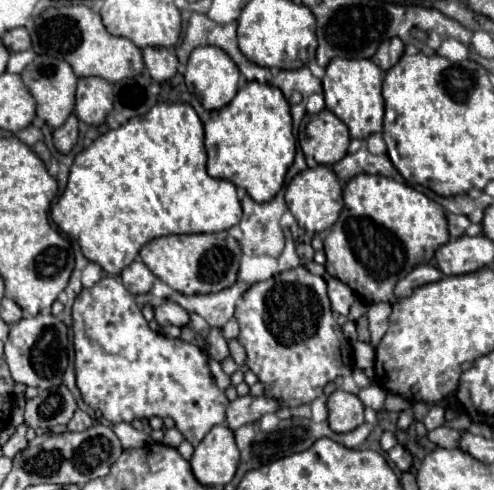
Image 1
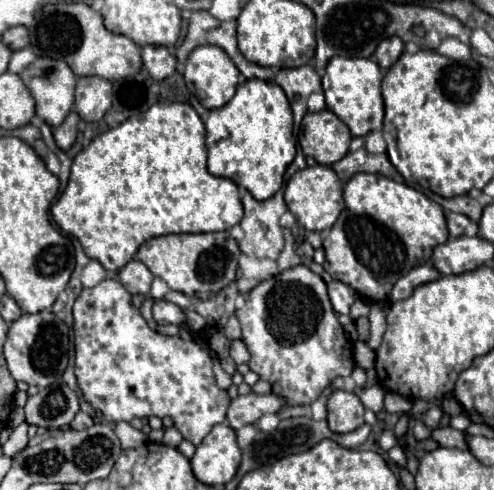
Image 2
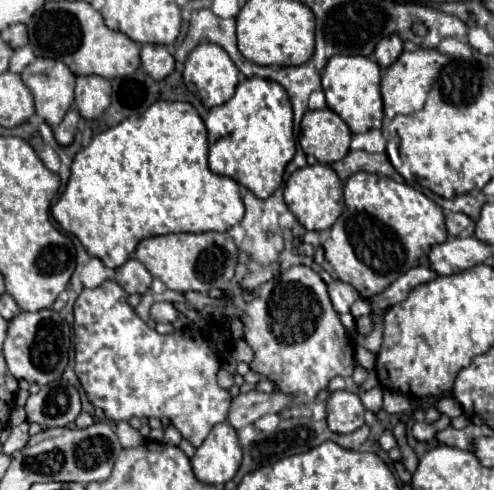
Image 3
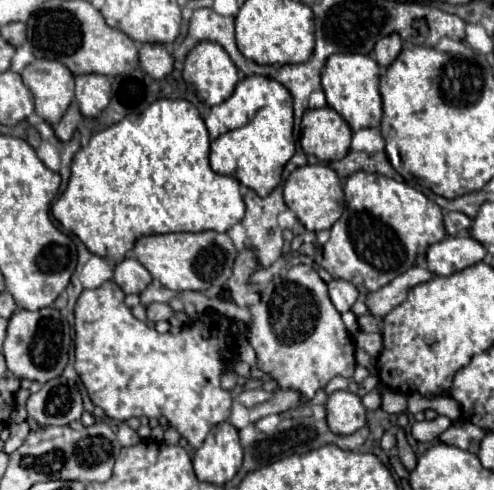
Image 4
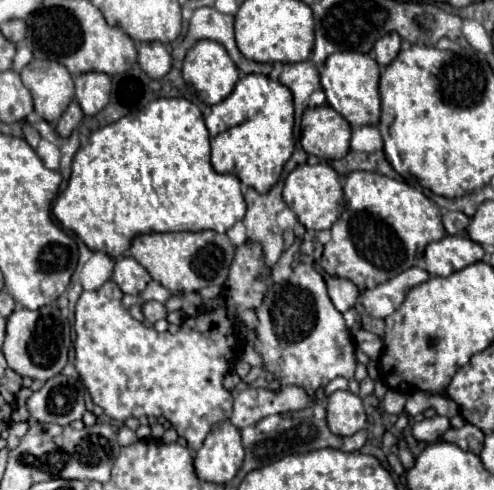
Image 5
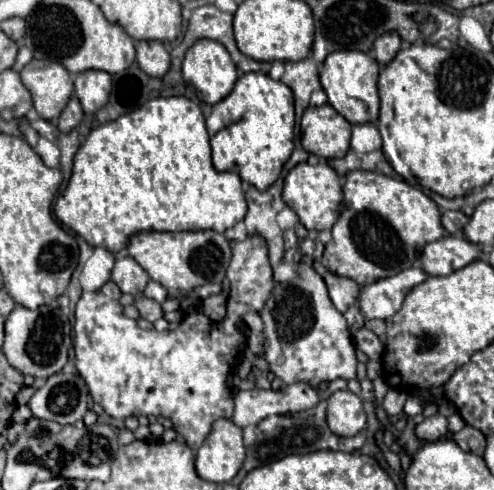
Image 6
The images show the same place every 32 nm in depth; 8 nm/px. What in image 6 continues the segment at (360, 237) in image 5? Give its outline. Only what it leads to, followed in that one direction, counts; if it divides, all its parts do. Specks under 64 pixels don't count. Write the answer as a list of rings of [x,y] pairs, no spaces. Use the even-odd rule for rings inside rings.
[[[354,170],[346,174],[344,184],[344,210],[338,218],[338,222],[332,226],[332,240],[324,248],[322,264],[336,276],[344,276],[354,280],[358,286],[374,284],[380,278],[394,276],[396,272],[402,272],[410,268],[422,248],[428,242],[434,242],[444,236],[444,226],[440,222],[440,210],[438,206],[416,186],[413,186],[401,178],[390,178],[380,172],[364,172]]]

